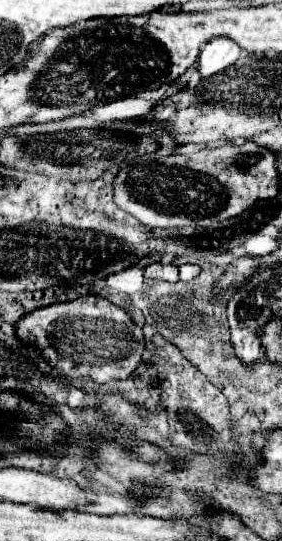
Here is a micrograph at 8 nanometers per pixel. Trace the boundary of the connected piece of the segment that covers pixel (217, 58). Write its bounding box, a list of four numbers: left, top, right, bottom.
[199,38,241,78]

